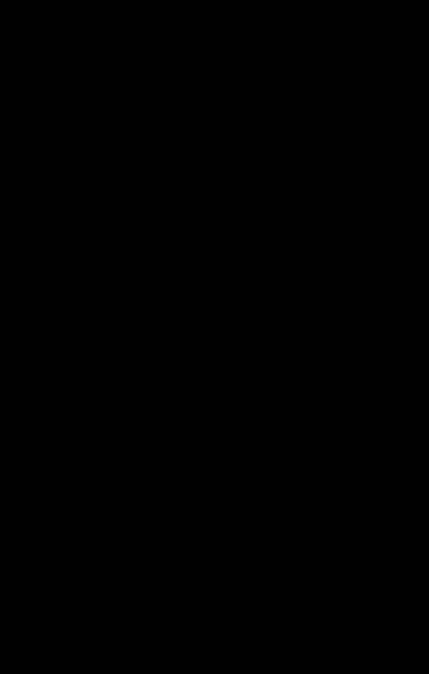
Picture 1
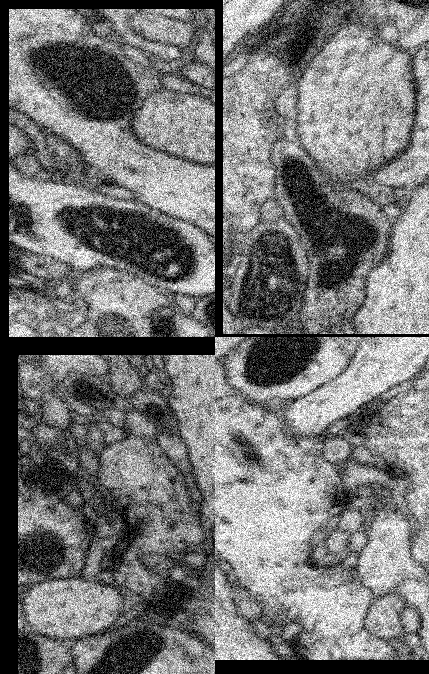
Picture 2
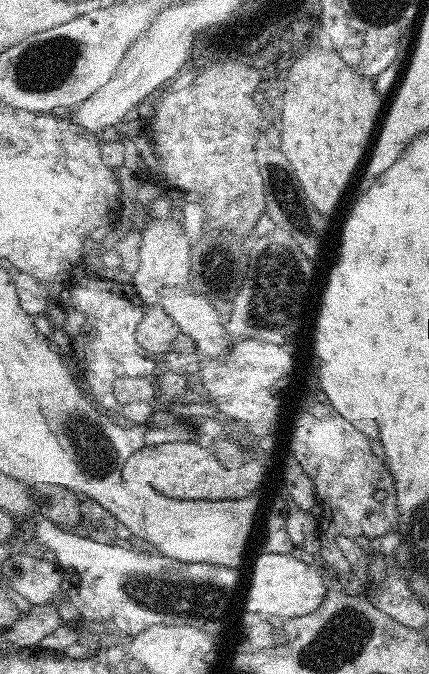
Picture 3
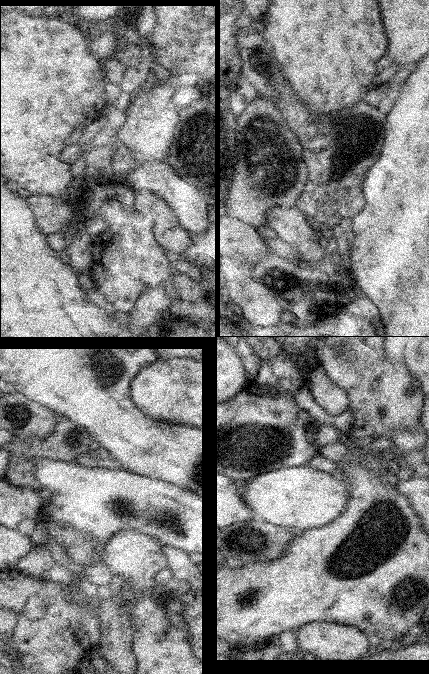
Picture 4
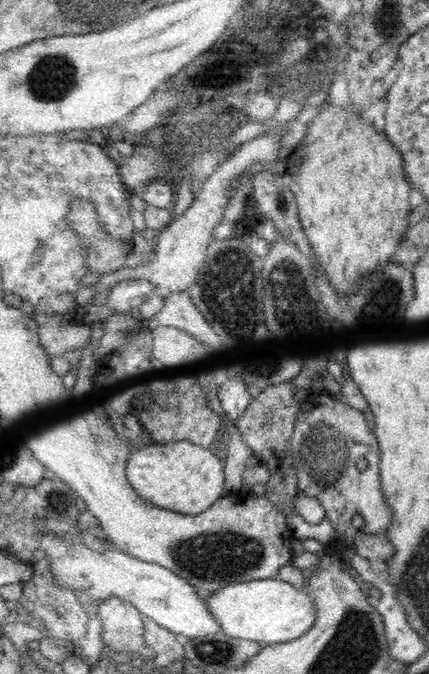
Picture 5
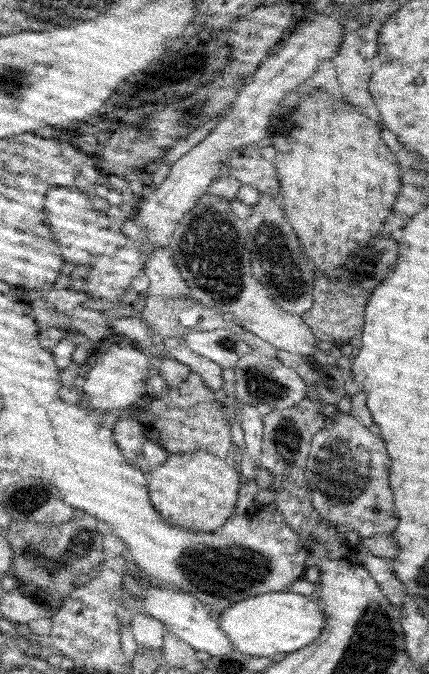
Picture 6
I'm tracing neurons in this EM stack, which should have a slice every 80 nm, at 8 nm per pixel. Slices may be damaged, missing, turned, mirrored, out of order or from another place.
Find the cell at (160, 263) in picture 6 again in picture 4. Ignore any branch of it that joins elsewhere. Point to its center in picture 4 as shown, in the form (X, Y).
(190, 205)

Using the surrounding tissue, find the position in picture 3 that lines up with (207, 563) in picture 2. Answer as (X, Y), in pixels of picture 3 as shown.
(408, 543)

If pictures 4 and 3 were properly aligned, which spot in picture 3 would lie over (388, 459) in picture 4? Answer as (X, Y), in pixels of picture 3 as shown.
(356, 557)

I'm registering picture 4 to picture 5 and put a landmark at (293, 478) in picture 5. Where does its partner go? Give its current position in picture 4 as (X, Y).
(316, 375)

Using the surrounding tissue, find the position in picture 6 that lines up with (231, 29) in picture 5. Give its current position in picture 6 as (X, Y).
(207, 17)

